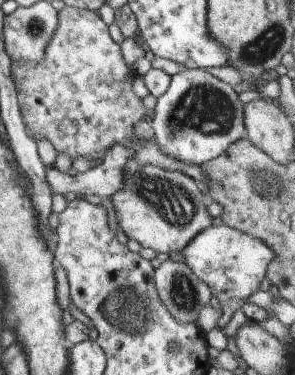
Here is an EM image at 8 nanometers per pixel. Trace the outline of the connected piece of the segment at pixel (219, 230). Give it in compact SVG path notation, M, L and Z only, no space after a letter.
M224 224L210 226L197 233L177 253L182 255L182 263L208 286L211 295L218 300L221 315L215 325L219 328L228 323L234 311L240 309L251 293L259 290L259 283L275 256L274 252L259 239Z

